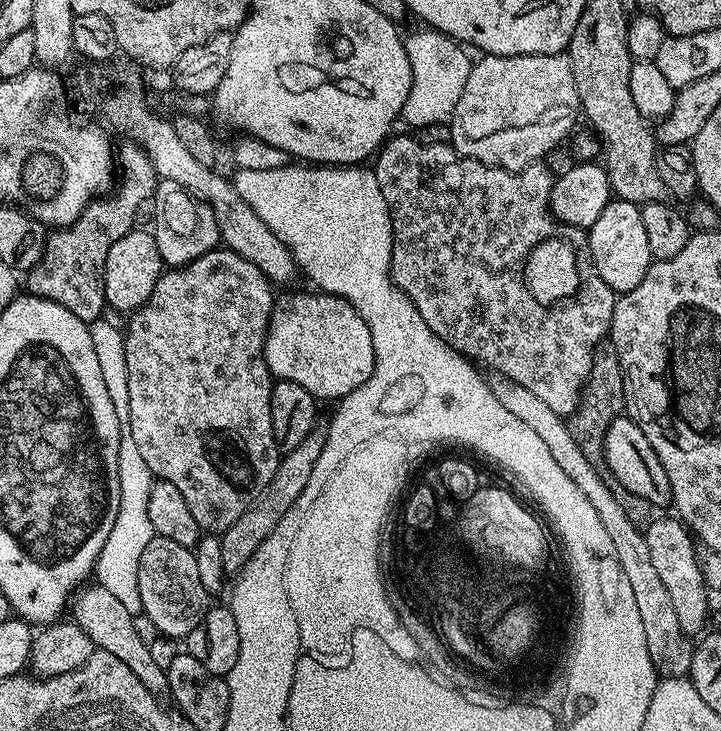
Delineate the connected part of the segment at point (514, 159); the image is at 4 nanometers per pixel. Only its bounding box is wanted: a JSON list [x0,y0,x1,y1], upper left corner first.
[450,52,580,172]

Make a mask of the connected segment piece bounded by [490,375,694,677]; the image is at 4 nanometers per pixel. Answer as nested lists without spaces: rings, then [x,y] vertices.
[[[497,375],[491,381],[490,387],[493,394],[514,414],[514,418],[522,418],[538,438],[542,438],[544,445],[549,448],[551,456],[558,461],[558,466],[562,466],[566,478],[590,498],[590,506],[598,510],[598,519],[602,522],[602,527],[606,529],[606,534],[610,538],[610,543],[614,545],[614,554],[618,558],[618,563],[622,565],[622,570],[626,573],[626,579],[630,582],[630,587],[634,594],[634,603],[638,605],[638,615],[642,618],[642,631],[646,634],[646,651],[650,653],[650,662],[654,662],[657,673],[661,677],[682,676],[687,677],[692,670],[692,650],[693,641],[678,626],[678,617],[674,611],[674,605],[670,602],[670,594],[666,591],[658,570],[654,570],[654,562],[650,562],[650,550],[646,546],[646,538],[643,531],[630,522],[626,510],[614,498],[609,481],[602,475],[595,463],[582,454],[578,442],[574,438],[571,427],[566,423],[565,417],[554,414],[542,398],[538,398],[532,391],[526,390],[526,386],[518,386],[510,378]]]

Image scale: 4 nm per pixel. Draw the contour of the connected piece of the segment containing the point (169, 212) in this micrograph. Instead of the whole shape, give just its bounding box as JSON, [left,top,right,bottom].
[154,180,221,268]

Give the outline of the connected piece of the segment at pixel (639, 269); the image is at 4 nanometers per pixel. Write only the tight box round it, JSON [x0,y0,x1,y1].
[587,198,652,294]

